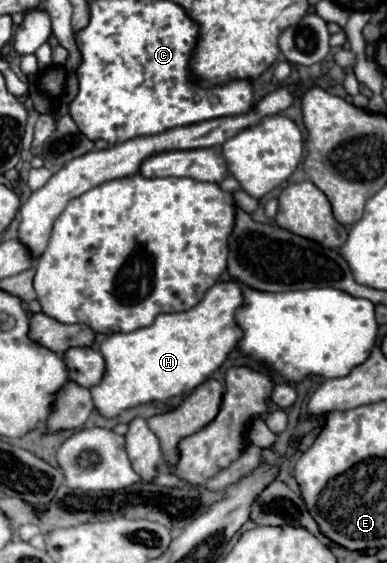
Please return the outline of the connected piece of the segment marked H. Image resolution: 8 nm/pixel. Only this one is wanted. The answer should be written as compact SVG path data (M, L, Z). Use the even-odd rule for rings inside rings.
M236 281L216 283L204 299L182 313L160 313L156 321L132 333L114 333L100 343L106 371L98 385L90 387L94 407L104 417L116 417L130 407L166 401L192 393L228 357L240 339L234 311L240 307L240 285Z

